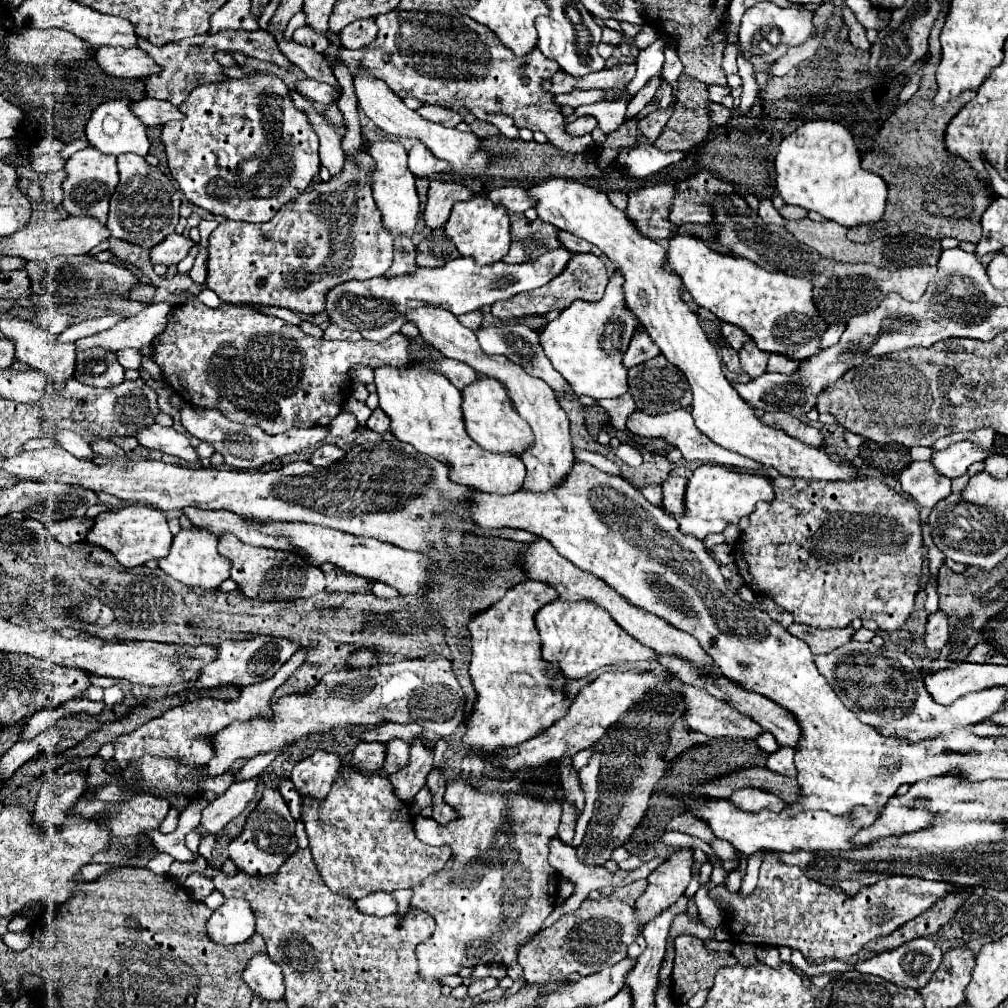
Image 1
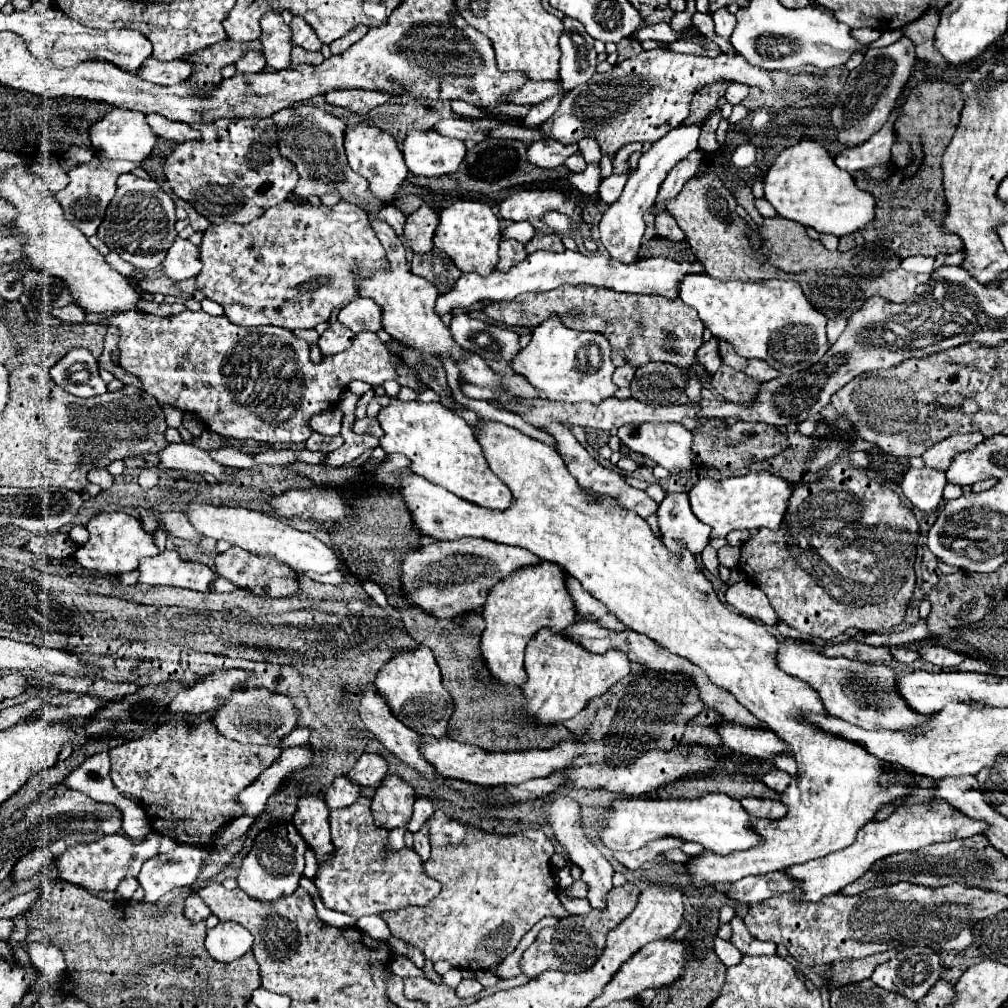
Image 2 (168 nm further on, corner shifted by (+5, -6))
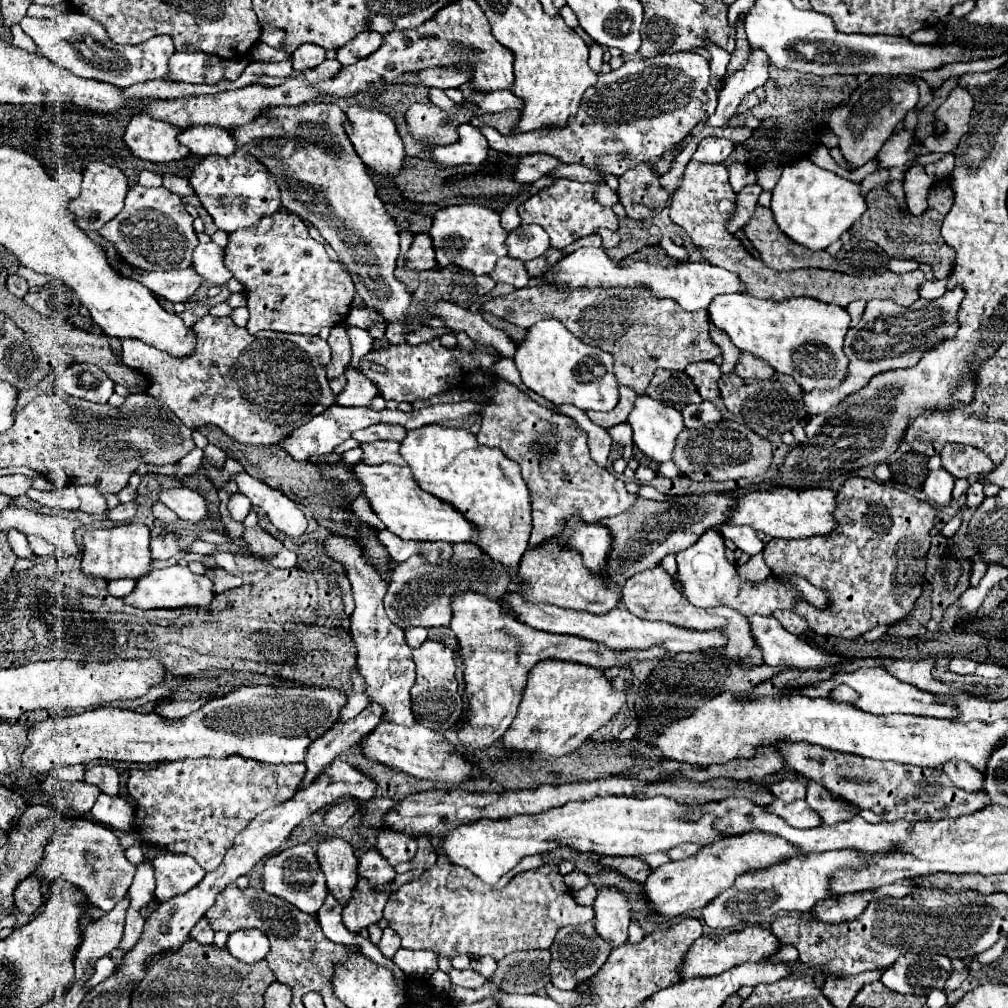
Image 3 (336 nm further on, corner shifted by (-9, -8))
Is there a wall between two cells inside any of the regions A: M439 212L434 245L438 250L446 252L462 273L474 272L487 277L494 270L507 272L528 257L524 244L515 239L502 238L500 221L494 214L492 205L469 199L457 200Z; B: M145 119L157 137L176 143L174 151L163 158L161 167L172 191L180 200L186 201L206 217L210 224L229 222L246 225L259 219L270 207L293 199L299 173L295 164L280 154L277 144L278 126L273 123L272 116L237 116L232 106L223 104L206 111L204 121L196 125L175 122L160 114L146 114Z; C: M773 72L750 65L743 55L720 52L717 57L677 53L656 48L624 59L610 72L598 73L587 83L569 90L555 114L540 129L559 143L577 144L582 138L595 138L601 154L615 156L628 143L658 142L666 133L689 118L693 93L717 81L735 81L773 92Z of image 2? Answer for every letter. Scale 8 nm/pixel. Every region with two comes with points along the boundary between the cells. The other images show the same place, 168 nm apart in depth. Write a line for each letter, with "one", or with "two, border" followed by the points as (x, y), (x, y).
A: two, border (501, 237), (498, 244), (499, 251), (498, 260), (495, 264), (496, 269)
B: two, border (194, 125), (193, 127), (200, 133), (200, 136), (197, 139), (189, 139), (176, 144)
C: one

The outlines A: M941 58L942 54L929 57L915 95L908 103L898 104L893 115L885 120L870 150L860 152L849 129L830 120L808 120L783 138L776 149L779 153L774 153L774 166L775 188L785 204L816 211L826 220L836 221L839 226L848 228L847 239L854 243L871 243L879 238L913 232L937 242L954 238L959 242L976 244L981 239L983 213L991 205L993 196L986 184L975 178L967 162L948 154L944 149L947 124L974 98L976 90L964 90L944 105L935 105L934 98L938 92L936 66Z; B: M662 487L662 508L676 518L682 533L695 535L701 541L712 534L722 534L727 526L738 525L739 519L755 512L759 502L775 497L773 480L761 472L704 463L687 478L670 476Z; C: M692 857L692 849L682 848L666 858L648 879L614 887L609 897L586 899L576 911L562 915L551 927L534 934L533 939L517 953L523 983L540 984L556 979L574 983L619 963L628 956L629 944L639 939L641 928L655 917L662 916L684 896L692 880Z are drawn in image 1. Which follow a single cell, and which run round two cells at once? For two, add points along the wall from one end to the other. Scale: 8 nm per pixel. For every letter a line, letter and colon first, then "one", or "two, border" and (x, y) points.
A: two, border (863, 153), (860, 164), (885, 182), (885, 209), (882, 218), (876, 223), (848, 228)
B: two, border (687, 477), (683, 499), (685, 511), (682, 515), (675, 517)
C: two, border (648, 879), (646, 887), (634, 902), (635, 923), (640, 929)

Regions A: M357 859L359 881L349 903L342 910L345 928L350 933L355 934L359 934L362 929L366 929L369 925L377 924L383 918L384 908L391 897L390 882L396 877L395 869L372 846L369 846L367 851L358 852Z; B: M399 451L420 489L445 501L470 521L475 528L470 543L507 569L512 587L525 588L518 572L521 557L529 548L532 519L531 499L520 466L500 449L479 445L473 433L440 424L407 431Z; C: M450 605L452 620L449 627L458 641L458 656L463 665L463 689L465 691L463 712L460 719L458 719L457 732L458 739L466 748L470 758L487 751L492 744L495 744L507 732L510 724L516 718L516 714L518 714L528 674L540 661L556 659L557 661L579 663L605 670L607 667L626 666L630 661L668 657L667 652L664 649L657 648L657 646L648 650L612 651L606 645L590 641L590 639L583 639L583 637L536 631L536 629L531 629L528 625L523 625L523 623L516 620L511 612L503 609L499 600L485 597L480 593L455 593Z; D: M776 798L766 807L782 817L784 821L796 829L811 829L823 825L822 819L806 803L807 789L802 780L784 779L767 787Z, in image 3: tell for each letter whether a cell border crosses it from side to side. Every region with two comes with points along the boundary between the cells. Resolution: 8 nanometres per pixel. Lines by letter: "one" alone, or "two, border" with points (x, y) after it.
A: two, border (359, 878), (365, 878), (374, 889), (389, 883)
B: one
C: one
D: two, border (776, 798), (782, 799), (785, 802), (796, 799), (804, 800)

